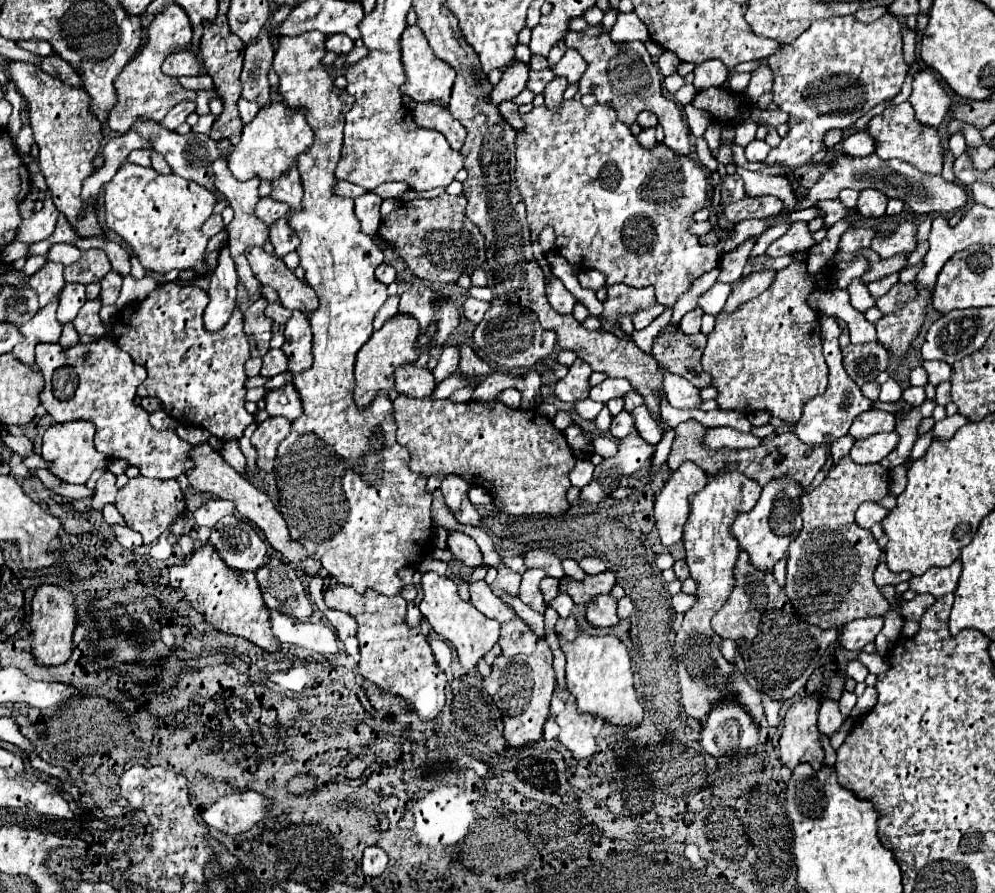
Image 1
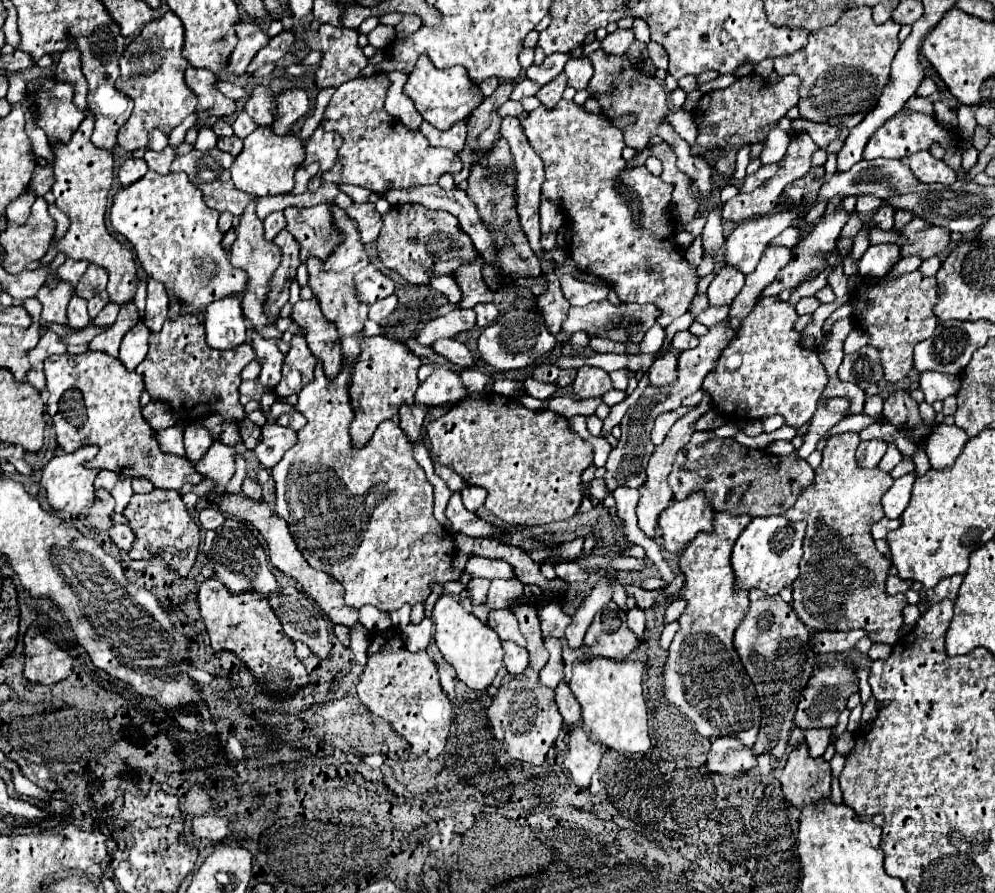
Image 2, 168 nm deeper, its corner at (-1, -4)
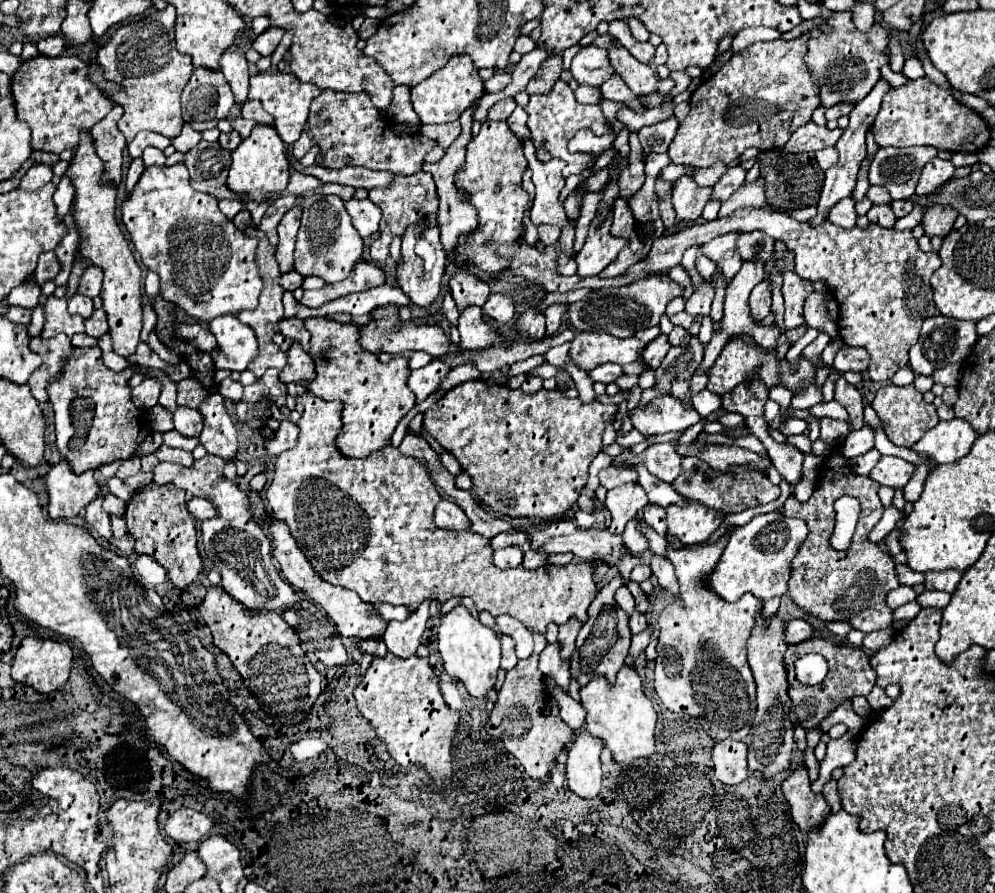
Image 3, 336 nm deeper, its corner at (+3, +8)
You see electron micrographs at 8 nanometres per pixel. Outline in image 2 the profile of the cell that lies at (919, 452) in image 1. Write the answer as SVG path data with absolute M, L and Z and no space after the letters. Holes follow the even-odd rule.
M906 457L906 459L902 459L892 471L890 471L890 475L894 477L894 479L898 479L898 477L902 477L902 475L906 475L906 473L912 473L916 469L916 465Z

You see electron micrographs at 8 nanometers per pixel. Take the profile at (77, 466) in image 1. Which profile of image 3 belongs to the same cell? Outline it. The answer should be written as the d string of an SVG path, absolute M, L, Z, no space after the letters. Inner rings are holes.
M64 459L58 465L50 467L44 481L50 495L48 513L54 521L80 515L80 511L84 511L84 507L102 493L100 485L94 479L94 471L74 475L70 463Z

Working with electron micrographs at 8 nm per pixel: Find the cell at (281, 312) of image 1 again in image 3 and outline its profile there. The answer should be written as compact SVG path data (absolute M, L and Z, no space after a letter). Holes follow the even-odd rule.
M282 319L278 323L278 329L284 337L290 337L292 341L298 341L306 353L310 353L310 333L304 327L302 319Z

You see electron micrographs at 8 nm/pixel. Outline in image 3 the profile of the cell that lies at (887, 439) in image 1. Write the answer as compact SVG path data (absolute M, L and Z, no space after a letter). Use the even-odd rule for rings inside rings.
M862 427L858 431L850 431L848 433L848 437L840 445L840 451L848 459L852 459L852 457L864 455L872 447L874 447L874 431L870 427Z

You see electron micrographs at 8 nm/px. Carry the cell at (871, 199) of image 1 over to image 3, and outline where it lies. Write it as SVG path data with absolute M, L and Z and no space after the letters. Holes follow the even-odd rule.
M872 205L872 209L866 213L866 217L870 219L870 223L876 223L884 229L892 229L896 223L896 217L894 217L890 205Z

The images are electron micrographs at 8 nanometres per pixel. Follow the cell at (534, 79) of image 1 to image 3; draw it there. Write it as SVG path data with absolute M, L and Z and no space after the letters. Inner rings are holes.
M498 71L498 73L494 73L492 79L484 81L484 89L486 89L488 93L496 93L496 91L502 91L508 83L510 83L510 73L506 73L506 71L500 73L500 71Z

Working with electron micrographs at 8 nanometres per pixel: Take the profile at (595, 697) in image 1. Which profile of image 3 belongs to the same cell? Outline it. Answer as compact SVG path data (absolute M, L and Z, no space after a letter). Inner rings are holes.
M622 667L616 677L616 685L608 685L606 679L594 677L586 687L580 689L582 705L586 709L586 729L590 735L600 737L614 761L622 769L634 767L634 763L642 757L650 757L656 751L654 727L656 727L656 711L652 701L642 691L642 679L632 667Z

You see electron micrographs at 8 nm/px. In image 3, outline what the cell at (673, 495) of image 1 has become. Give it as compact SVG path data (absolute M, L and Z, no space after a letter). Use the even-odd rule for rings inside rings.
M698 501L688 505L666 507L668 531L676 535L682 543L702 543L706 541L724 521L722 511L714 511Z

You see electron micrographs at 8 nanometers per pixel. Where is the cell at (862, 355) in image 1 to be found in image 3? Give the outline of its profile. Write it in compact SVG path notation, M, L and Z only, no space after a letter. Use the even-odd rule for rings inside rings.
M844 345L838 353L836 353L836 359L834 359L834 367L842 373L846 371L856 371L856 373L862 373L868 369L868 363L870 363L870 355L866 349L858 349L858 347L848 347Z

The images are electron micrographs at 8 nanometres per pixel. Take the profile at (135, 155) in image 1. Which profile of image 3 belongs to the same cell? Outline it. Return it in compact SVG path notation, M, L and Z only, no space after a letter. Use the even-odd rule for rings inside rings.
M134 159L132 165L130 165L130 169L128 169L128 177L126 177L126 189L128 189L128 191L134 189L134 185L138 183L142 171L144 171L144 163L142 163L142 159Z

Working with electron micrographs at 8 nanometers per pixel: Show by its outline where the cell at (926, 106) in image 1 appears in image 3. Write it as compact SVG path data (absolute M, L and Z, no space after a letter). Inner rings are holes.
M882 147L874 155L874 163L870 165L870 183L872 185L884 185L886 189L890 189L892 199L910 199L914 195L916 183L920 179L922 167L930 159L934 159L936 153L938 151L934 147L910 147L910 149L906 149L906 155L908 155L910 163L892 163L892 147Z

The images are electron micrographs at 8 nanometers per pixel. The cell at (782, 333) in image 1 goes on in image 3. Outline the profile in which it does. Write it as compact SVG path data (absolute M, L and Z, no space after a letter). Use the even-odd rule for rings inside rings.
M740 335L740 337L734 337L734 339L730 339L726 343L726 347L720 353L720 357L710 367L710 371L708 371L708 389L714 391L714 393L718 393L718 395L724 395L724 393L732 391L736 385L740 385L750 371L756 371L758 377L768 387L772 387L778 381L782 381L790 391L806 387L814 379L814 375L816 375L816 369L812 367L812 363L806 361L806 359L802 359L802 357L800 357L800 369L798 369L798 373L790 373L790 363L786 359L784 361L776 361L776 351L762 349L752 339L748 339L746 335Z

